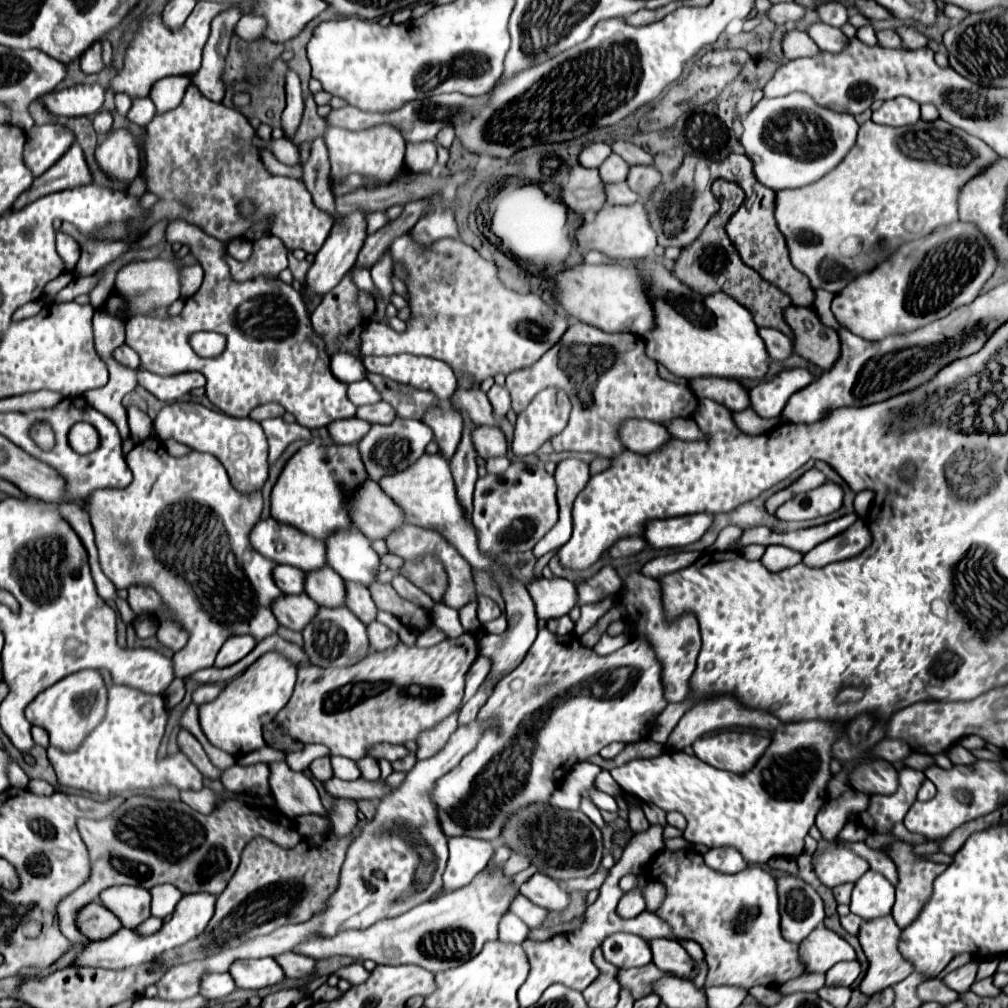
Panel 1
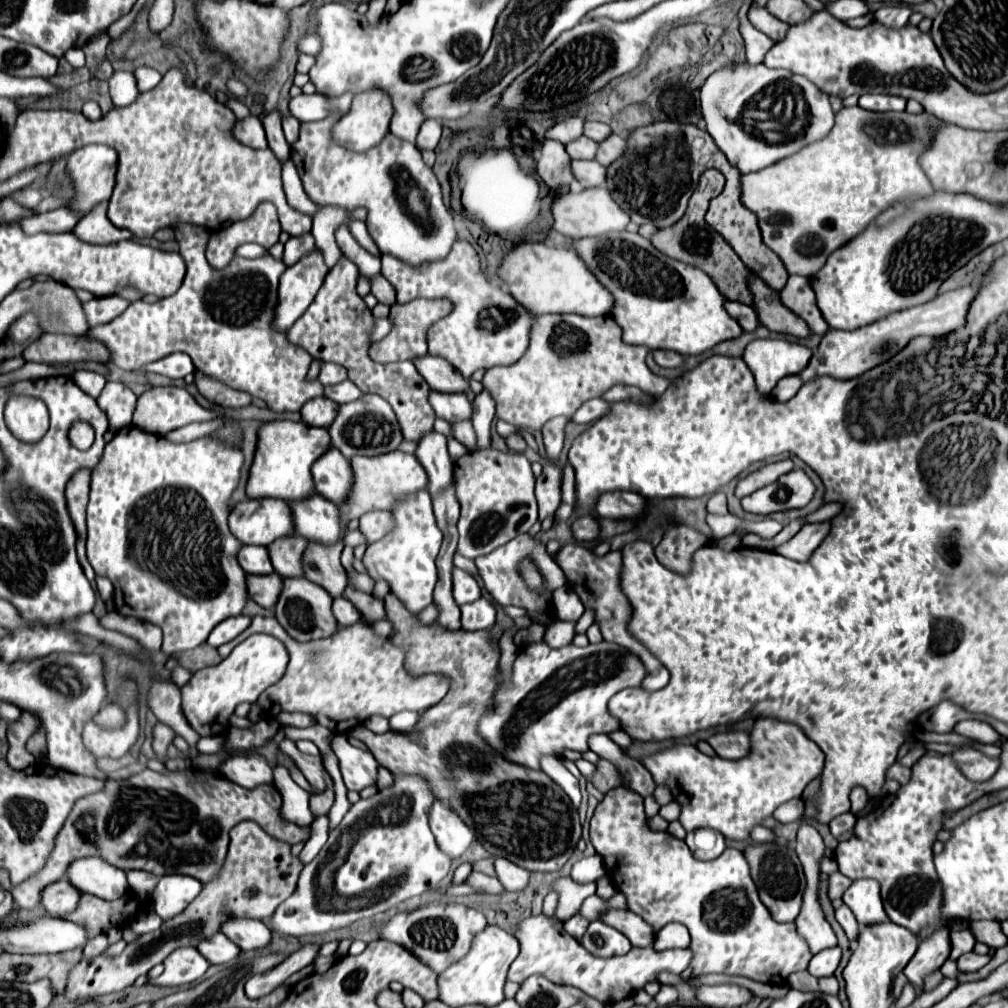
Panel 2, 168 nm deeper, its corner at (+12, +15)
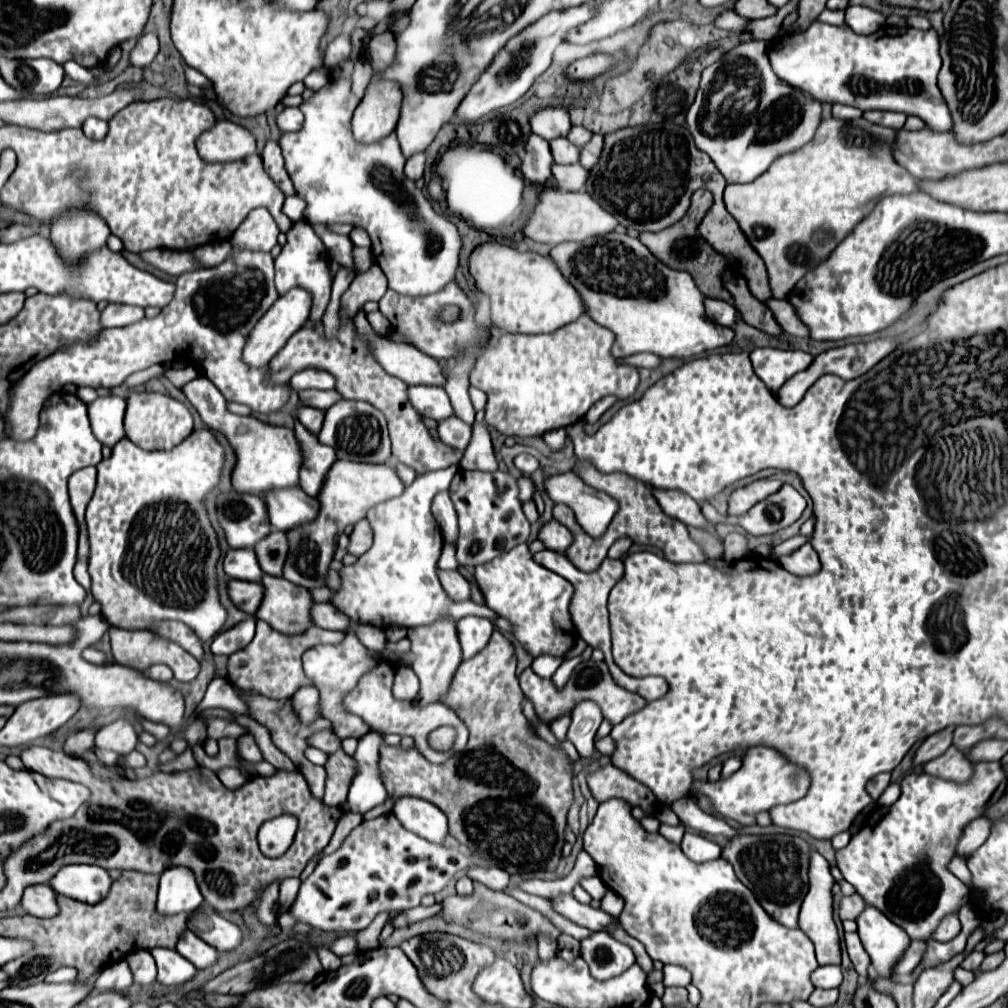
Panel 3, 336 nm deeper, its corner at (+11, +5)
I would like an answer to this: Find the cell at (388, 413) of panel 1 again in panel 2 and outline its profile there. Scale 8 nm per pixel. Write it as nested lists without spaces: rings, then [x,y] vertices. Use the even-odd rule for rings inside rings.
[[[342,381],[336,385],[324,387],[324,397],[342,405],[342,403],[350,403],[350,401],[356,401],[358,397],[362,397],[362,391],[352,381]]]

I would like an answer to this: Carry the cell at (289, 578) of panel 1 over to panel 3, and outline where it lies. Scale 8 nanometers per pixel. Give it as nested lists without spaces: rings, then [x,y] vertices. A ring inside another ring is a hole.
[[[229,549],[223,559],[223,571],[231,579],[241,581],[259,581],[263,577],[263,571],[253,549]]]

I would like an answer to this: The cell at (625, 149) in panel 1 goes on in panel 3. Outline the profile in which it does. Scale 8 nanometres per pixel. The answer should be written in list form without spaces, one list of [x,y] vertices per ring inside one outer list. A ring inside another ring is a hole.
[[[571,127],[571,133],[569,133],[569,141],[571,143],[575,143],[577,147],[581,147],[581,145],[585,145],[587,141],[589,141],[589,137],[593,137],[593,133],[591,131],[587,131],[585,127]]]

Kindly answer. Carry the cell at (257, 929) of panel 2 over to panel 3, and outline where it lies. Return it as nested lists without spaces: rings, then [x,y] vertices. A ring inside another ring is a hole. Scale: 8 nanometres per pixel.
[[[203,903],[189,917],[189,931],[201,937],[205,943],[213,945],[217,951],[233,951],[241,945],[245,933],[241,927],[221,917],[213,907]]]

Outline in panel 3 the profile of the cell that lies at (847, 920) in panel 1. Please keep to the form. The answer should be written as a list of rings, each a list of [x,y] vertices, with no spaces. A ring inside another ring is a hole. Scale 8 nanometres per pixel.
[[[845,933],[845,943],[847,943],[847,951],[849,951],[849,957],[855,965],[855,971],[859,973],[859,979],[861,983],[865,981],[867,977],[867,969],[869,969],[869,955],[865,953],[863,945],[861,945],[861,939],[857,933]]]

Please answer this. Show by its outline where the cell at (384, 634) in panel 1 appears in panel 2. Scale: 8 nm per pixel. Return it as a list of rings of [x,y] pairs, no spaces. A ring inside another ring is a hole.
[[[334,597],[332,599],[332,613],[334,613],[338,625],[344,625],[344,627],[360,621],[360,611],[344,597]]]

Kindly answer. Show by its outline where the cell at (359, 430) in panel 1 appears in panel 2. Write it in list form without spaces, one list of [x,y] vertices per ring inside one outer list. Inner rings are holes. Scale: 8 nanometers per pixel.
[[[316,397],[314,401],[308,401],[300,413],[302,421],[312,427],[328,427],[332,423],[332,417],[336,417],[338,405],[334,401],[328,401],[326,397]]]

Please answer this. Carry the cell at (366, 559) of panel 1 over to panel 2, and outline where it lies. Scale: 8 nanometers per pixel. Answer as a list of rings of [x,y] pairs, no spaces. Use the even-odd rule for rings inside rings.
[[[316,493],[312,497],[292,501],[290,509],[296,533],[306,537],[308,541],[320,541],[328,545],[336,543],[342,537],[338,505],[324,499],[322,495]]]

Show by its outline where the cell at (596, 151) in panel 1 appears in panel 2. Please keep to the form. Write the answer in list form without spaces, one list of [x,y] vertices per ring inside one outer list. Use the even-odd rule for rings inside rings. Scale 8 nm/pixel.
[[[568,117],[568,119],[558,121],[556,125],[552,125],[546,131],[546,137],[558,139],[562,143],[568,143],[568,141],[572,141],[572,139],[582,135],[582,125],[584,125],[584,121],[580,117]]]

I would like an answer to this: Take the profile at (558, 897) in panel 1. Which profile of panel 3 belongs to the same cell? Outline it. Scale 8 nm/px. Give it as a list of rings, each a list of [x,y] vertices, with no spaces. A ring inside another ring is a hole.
[[[475,867],[475,869],[469,869],[467,875],[473,879],[473,881],[479,881],[495,891],[505,891],[509,887],[509,873],[499,869],[499,867]]]

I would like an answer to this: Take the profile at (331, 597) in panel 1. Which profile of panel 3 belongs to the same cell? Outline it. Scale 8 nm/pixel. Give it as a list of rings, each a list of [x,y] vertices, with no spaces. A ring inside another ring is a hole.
[[[273,531],[261,543],[257,543],[255,553],[261,563],[263,573],[273,575],[273,577],[281,577],[283,565],[287,561],[287,553],[289,553],[287,535],[283,531]]]

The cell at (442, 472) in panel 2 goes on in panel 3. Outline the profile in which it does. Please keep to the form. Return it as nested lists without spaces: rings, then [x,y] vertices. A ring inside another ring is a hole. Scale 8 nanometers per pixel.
[[[441,491],[433,497],[431,511],[443,531],[445,541],[455,543],[455,539],[457,539],[457,513],[453,511],[453,501],[449,499],[449,491]]]

